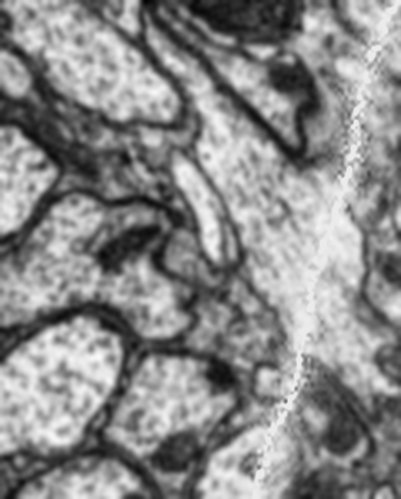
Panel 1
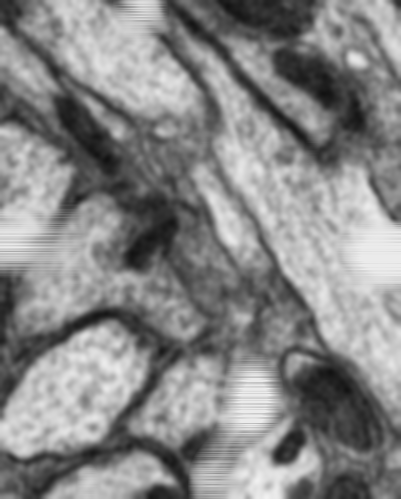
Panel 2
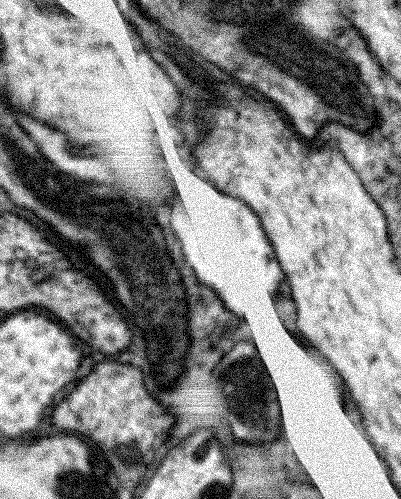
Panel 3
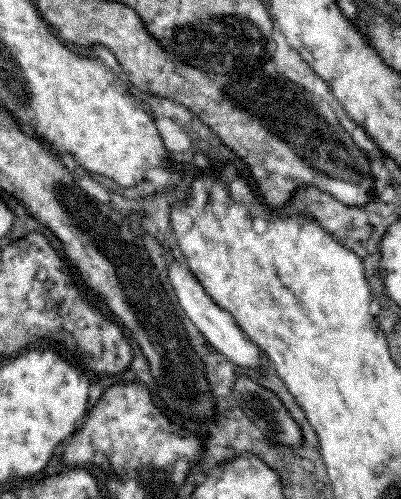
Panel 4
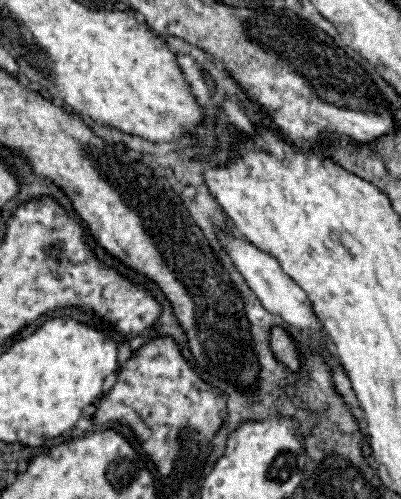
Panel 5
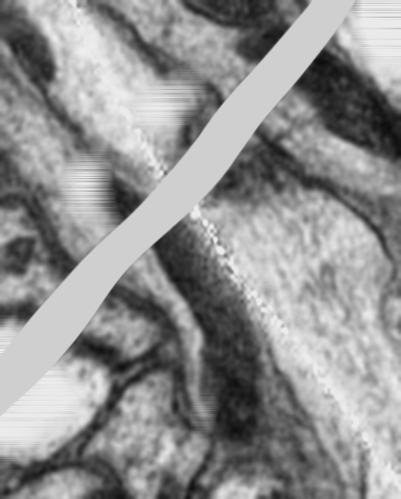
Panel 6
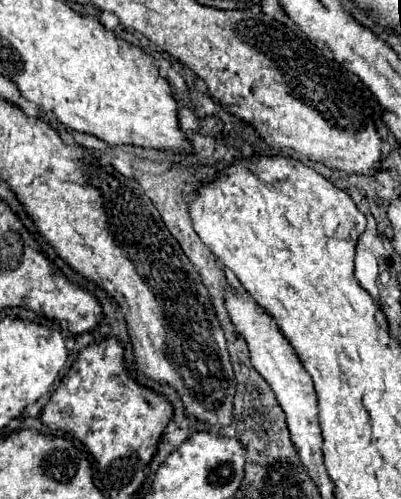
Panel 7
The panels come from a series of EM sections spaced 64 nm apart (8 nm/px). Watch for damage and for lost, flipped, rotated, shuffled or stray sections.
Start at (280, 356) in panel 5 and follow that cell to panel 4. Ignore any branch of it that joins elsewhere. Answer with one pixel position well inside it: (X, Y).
(272, 417)

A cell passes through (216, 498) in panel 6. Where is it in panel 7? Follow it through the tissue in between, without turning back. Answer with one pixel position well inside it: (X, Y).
(205, 471)

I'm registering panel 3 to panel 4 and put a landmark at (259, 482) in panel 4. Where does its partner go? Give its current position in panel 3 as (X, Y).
(203, 467)

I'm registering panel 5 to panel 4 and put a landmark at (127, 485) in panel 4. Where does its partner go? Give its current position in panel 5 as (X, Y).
(169, 440)

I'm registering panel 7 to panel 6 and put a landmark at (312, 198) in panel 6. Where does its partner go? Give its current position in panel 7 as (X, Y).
(276, 167)

